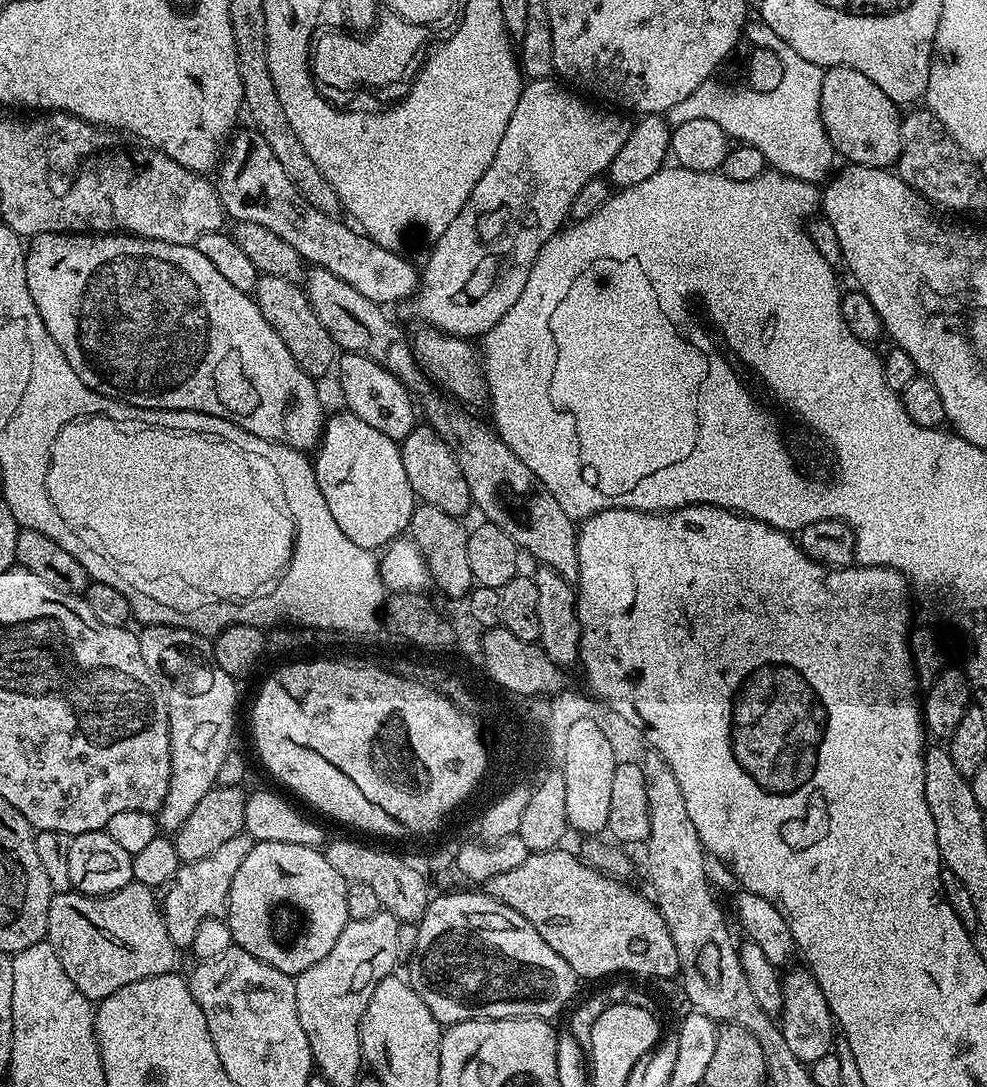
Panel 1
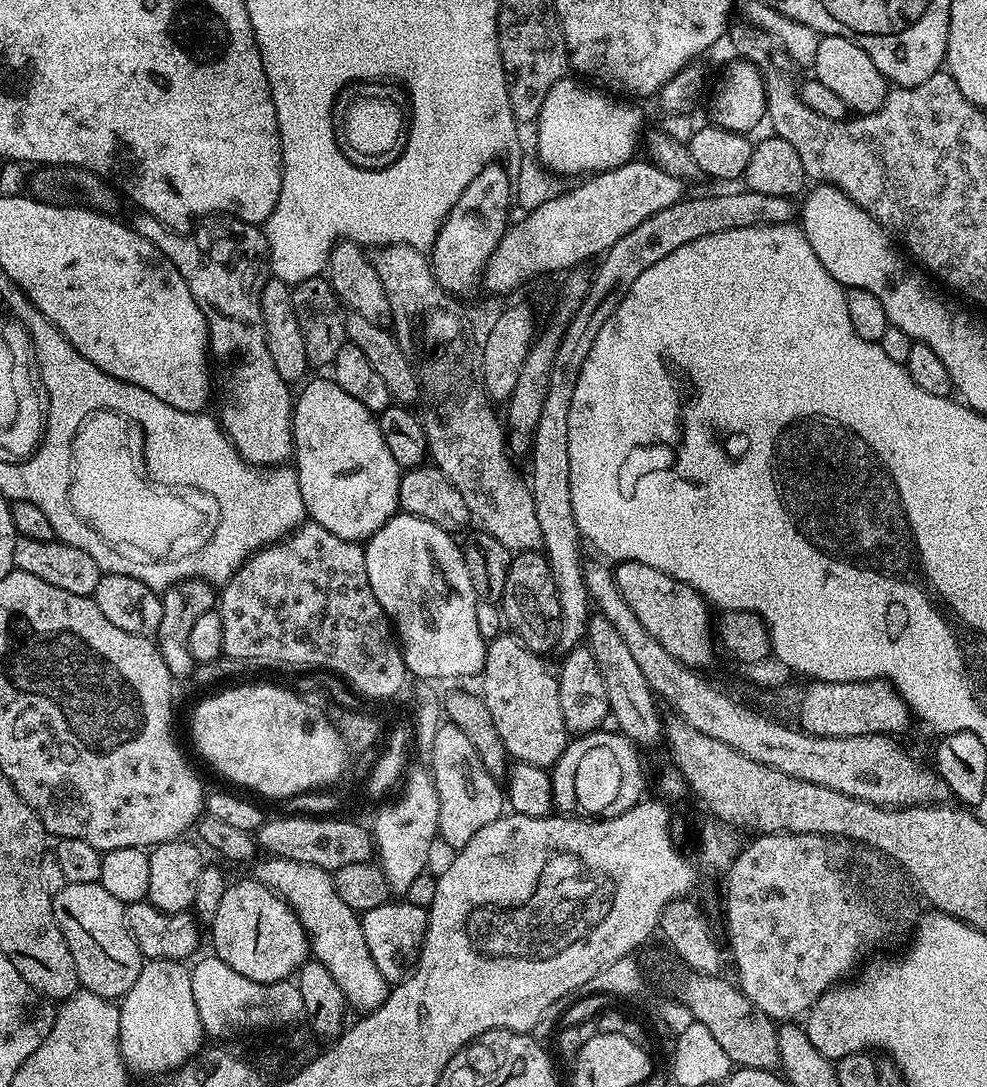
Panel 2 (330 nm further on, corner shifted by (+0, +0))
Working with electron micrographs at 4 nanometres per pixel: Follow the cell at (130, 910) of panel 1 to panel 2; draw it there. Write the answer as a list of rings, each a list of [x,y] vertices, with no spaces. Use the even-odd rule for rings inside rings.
[[[97,882],[94,884],[65,883],[62,890],[52,898],[54,918],[70,946],[80,988],[85,992],[98,994],[104,1000],[119,1001],[138,982],[138,974],[146,963],[138,950],[138,942],[128,929],[124,916],[125,905],[109,894]]]

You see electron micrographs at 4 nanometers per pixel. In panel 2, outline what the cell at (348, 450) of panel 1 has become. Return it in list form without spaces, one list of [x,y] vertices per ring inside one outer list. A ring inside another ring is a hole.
[[[309,379],[292,405],[298,486],[311,523],[338,534],[338,538],[367,542],[390,517],[397,515],[402,469],[394,462],[386,442],[382,442],[379,419],[358,398],[346,394],[335,379],[327,379]]]

